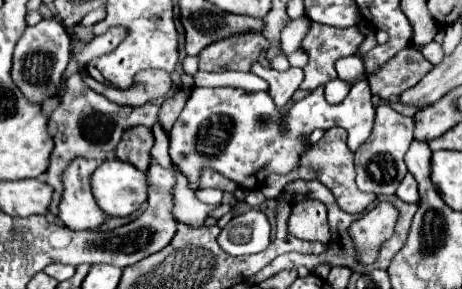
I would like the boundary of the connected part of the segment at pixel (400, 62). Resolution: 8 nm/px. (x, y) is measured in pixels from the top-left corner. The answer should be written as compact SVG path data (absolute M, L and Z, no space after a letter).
M405 48L405 52L397 52L389 64L381 66L373 76L369 76L367 82L373 94L379 94L383 100L387 100L389 96L397 96L415 86L431 68L433 64L421 52Z

